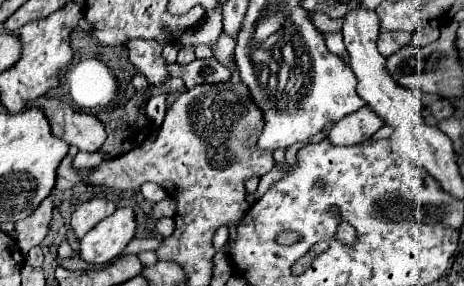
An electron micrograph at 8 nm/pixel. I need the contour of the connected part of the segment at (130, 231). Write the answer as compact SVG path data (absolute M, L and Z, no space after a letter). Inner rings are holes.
M118 207L110 217L90 229L80 241L80 257L86 263L114 261L136 233L136 213L132 207Z

